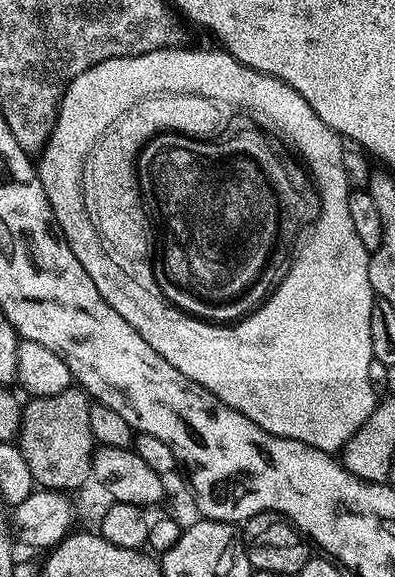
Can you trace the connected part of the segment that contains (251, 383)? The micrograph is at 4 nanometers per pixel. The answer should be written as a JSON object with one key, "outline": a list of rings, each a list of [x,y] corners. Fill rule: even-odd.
{"outline":[[[222,48],[178,49],[144,52],[131,58],[109,58],[72,79],[62,103],[58,105],[54,131],[36,164],[48,204],[52,204],[52,212],[60,224],[68,248],[76,252],[76,260],[84,264],[84,272],[92,276],[92,284],[96,284],[100,296],[104,296],[104,300],[108,300],[108,304],[112,304],[112,308],[116,308],[116,312],[120,312],[120,316],[124,316],[124,320],[128,320],[128,324],[132,324],[132,328],[136,328],[136,332],[140,332],[140,336],[144,336],[144,340],[148,340],[148,344],[152,344],[152,348],[156,348],[156,352],[160,352],[160,356],[172,364],[172,368],[180,368],[188,380],[196,380],[196,384],[208,388],[208,392],[224,400],[224,404],[236,408],[236,412],[244,412],[248,420],[260,424],[260,428],[276,436],[300,440],[312,448],[327,452],[341,451],[346,441],[358,431],[360,424],[368,420],[376,405],[376,394],[368,380],[368,368],[374,361],[372,308],[376,301],[368,276],[371,251],[364,248],[352,224],[352,215],[348,213],[352,183],[342,163],[343,139],[335,130],[328,128],[328,124],[324,124],[316,112],[312,112],[308,100],[304,100],[304,96],[300,96],[300,92],[296,92],[287,82],[240,64]],[[162,90],[187,90],[189,94],[224,100],[231,102],[235,108],[244,106],[252,113],[259,114],[272,129],[279,130],[298,149],[299,156],[306,161],[305,169],[318,194],[318,215],[309,223],[304,237],[297,243],[288,269],[270,290],[265,301],[233,324],[215,324],[193,317],[185,310],[178,309],[173,302],[167,302],[161,293],[153,289],[150,291],[132,275],[126,274],[127,267],[106,249],[84,201],[84,171],[90,157],[88,147],[94,138],[101,134],[103,126],[107,126],[114,115],[129,105],[132,96]]]}

